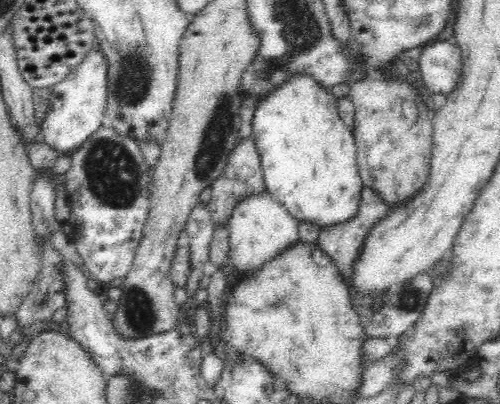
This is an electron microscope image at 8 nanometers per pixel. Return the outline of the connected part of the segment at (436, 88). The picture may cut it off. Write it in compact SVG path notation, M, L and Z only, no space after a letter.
M436 39L422 47L418 64L427 90L434 95L447 96L459 82L463 70L462 52L454 41Z

